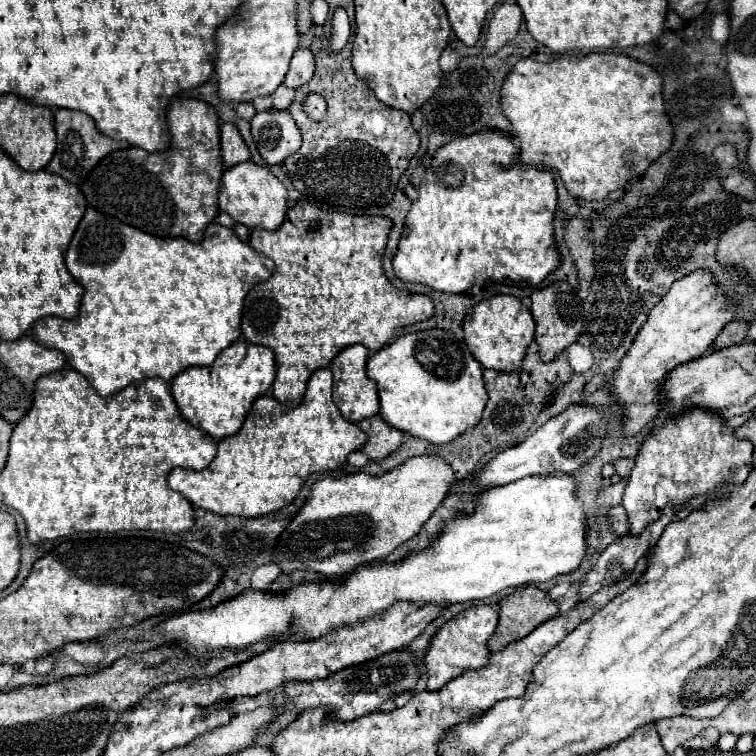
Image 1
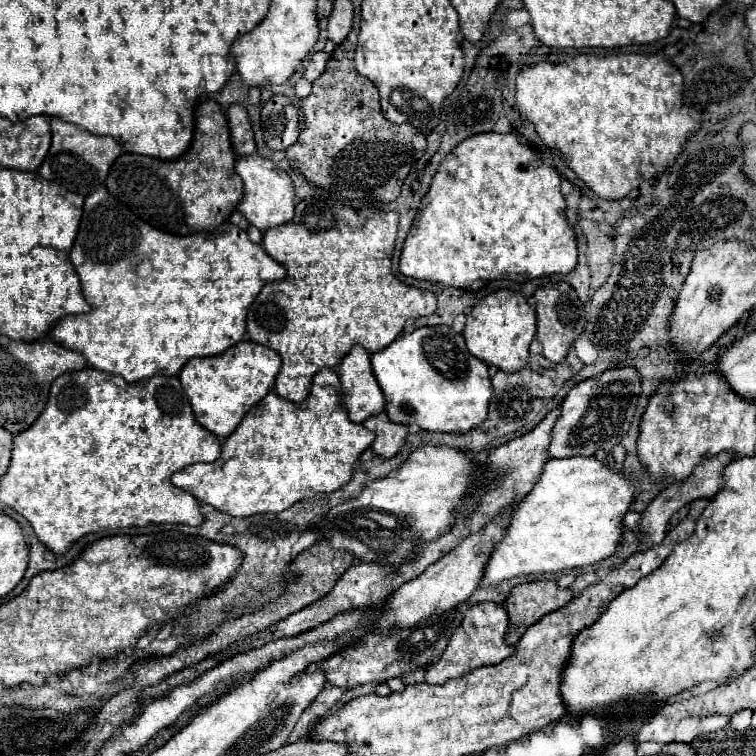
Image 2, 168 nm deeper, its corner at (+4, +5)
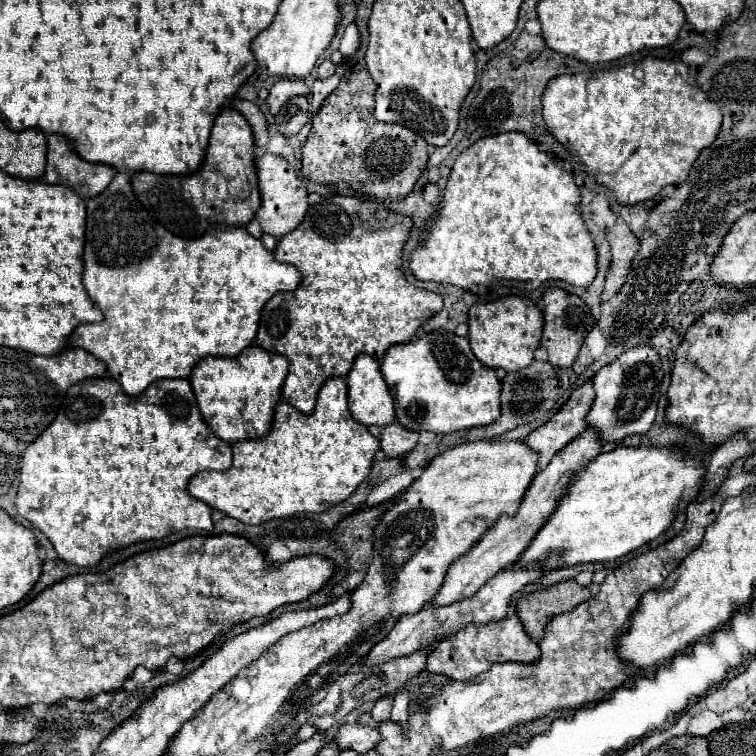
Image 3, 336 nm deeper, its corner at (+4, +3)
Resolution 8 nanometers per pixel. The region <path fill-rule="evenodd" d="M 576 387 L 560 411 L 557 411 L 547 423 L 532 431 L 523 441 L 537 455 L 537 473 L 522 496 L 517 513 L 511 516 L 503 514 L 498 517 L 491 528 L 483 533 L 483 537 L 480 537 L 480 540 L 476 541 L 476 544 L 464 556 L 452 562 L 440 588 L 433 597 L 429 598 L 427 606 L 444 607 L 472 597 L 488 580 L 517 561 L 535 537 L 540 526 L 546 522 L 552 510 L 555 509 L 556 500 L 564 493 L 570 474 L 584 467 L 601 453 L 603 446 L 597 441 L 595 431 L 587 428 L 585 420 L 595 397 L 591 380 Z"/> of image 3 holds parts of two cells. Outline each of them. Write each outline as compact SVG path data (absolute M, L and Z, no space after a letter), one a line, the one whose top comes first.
M587 380L586 383L584 382L584 384L576 387L575 391L572 392L569 397L570 399L565 401L566 403L560 411L557 411L547 423L542 424L541 427L532 431L530 435L526 437L526 440L523 441L524 444L537 455L537 472L540 472L545 468L559 451L565 449L566 445L572 443L576 437L581 437L581 435L584 434L584 431L586 431L587 425L585 417L593 403L595 394L591 380Z
M586 428L581 437L576 437L572 443L566 445L565 449L559 451L545 468L535 474L528 490L522 496L517 513L513 513L511 516L503 514L498 517L491 528L483 533L483 537L480 537L480 540L476 541L476 544L464 556L460 556L452 562L440 588L433 597L429 598L427 606L444 607L461 601L461 599L472 597L488 580L517 561L532 538L535 537L540 526L546 522L552 510L555 509L556 500L564 493L570 474L597 457L601 453L602 447L602 444L597 441L595 431Z

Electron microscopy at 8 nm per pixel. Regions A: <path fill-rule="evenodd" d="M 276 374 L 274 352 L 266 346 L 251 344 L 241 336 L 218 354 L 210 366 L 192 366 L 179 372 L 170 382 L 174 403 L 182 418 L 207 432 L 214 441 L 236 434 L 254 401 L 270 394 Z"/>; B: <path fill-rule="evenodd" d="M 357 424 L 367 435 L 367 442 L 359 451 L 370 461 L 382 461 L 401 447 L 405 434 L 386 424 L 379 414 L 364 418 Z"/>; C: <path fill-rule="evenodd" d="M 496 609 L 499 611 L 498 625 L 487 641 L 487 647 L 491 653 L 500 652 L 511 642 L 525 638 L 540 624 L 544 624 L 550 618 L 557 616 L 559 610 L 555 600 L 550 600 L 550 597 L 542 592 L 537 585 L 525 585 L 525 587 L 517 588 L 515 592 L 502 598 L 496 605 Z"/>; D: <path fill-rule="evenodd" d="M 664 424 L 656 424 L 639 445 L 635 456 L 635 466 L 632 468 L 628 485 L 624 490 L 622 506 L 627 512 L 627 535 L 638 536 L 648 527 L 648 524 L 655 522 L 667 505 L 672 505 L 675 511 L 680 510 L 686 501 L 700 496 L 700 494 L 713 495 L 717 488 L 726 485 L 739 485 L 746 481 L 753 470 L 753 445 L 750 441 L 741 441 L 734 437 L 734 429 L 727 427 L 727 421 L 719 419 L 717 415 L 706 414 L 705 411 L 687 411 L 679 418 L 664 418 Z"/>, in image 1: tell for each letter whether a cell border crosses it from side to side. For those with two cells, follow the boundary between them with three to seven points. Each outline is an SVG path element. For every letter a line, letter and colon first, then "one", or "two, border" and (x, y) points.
A: one
B: one
C: one
D: one

